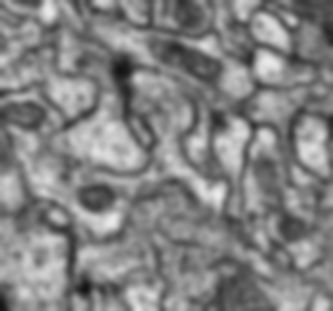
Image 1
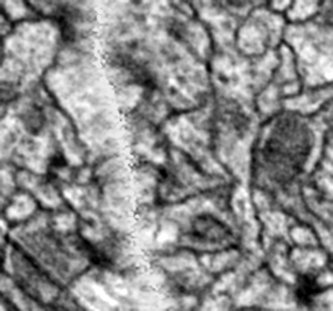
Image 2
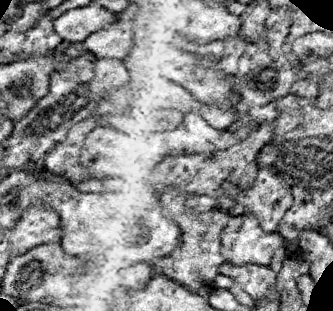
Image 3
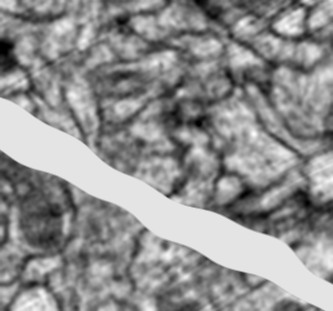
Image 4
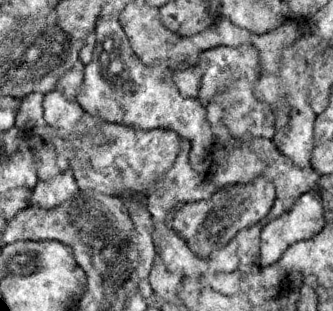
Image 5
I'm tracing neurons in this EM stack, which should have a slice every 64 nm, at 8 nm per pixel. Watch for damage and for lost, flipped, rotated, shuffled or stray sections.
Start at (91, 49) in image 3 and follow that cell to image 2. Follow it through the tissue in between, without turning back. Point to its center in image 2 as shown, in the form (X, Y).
(65, 223)

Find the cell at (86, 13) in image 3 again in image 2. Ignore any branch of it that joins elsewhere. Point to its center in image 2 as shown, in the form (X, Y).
(22, 205)

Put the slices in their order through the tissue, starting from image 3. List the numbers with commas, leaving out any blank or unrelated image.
3, 1, 5, 4, 2

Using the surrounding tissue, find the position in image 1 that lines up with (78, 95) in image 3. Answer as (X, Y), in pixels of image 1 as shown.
(207, 66)

